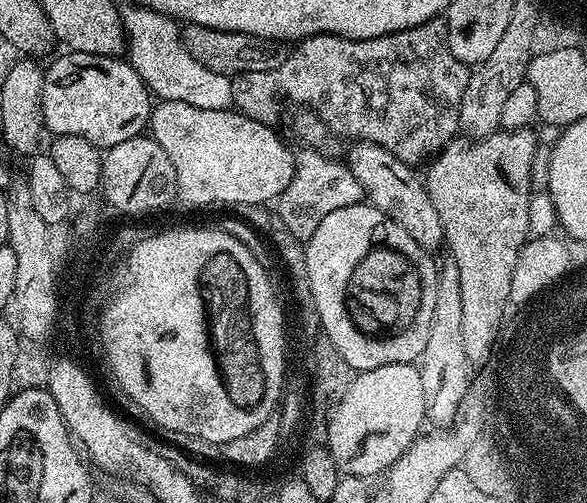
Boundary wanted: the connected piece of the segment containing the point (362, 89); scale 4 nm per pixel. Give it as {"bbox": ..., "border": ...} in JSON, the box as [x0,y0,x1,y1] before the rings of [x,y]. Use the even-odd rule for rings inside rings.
{"bbox":[231,16,469,167],"border":[[[443,16],[426,23],[374,39],[351,41],[338,35],[319,33],[305,37],[274,71],[246,71],[231,78],[232,103],[239,112],[264,125],[279,126],[287,105],[307,107],[324,121],[333,134],[352,137],[353,142],[369,141],[416,167],[440,152],[460,129],[459,107],[466,92],[469,66],[454,59],[448,42],[448,23]]]}

